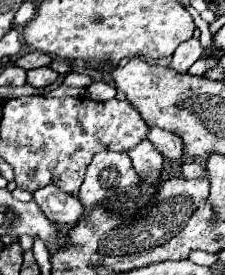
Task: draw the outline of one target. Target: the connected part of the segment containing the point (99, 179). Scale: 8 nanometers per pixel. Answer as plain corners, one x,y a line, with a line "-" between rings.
105,149
99,151
87,167
87,175
77,197
85,207
93,207
117,193
129,193
135,197
139,195
137,185
139,177
129,161
129,155

